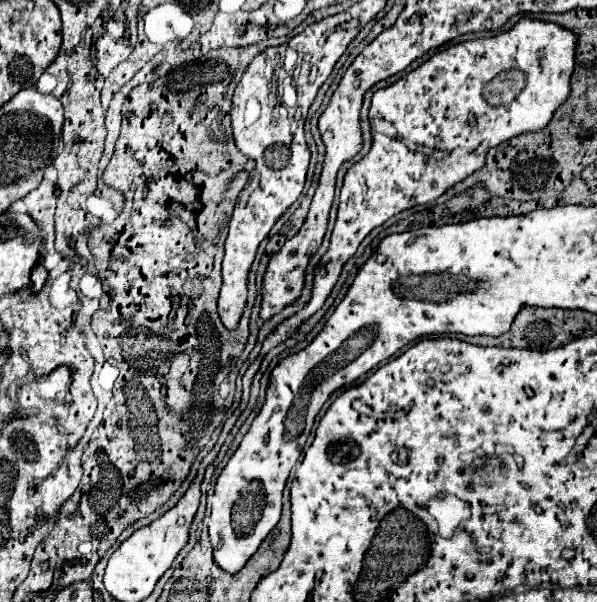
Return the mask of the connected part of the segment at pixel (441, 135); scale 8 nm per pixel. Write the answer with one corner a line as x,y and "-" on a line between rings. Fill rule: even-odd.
524,17
510,31
490,37
452,45
434,53
418,69
398,79
386,89
372,95
370,133
372,147
366,157
354,163
340,191
338,217
330,237
330,249
314,269
314,287
310,301
293,316
282,321
264,341
260,355
244,373
244,391
240,407
232,419
248,405
250,383
264,355
280,341
288,339
298,325
314,315
336,285
342,265
352,257
362,239
392,215
404,209
438,199
446,189
478,171
490,147
508,141
526,131
540,131
552,119
552,113
570,95
570,77
574,73
576,35
560,29
556,23
544,23
-
518,69
526,75
526,85
510,105
492,107
482,99
484,85
500,71

